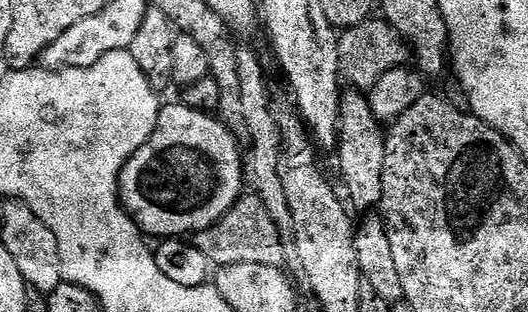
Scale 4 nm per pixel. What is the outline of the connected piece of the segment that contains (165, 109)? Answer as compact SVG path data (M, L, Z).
M180 101L162 106L157 114L157 128L151 137L132 157L121 171L119 194L122 204L133 222L146 236L185 237L207 229L243 194L247 183L247 171L243 166L243 147L237 144L238 136L230 131L220 118L208 111L196 111Z

